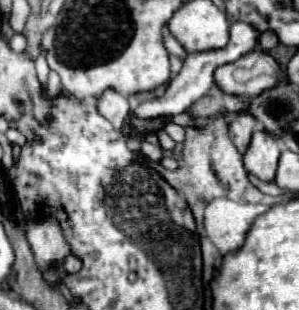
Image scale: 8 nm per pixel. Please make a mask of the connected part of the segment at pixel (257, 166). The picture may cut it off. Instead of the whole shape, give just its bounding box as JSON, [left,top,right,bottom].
[243,132,281,182]

